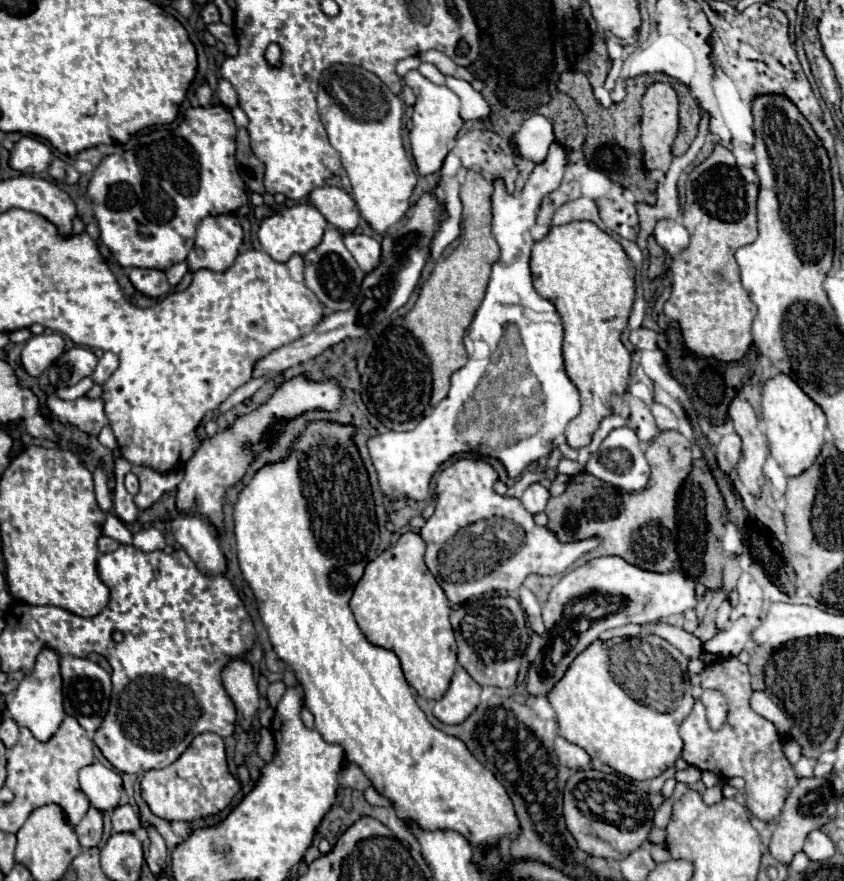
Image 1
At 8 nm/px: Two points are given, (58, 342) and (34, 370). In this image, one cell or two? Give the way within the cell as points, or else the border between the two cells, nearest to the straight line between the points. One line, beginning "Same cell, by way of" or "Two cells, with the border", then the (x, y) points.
Same cell, by way of (36, 357), (28, 357), (33, 369)

